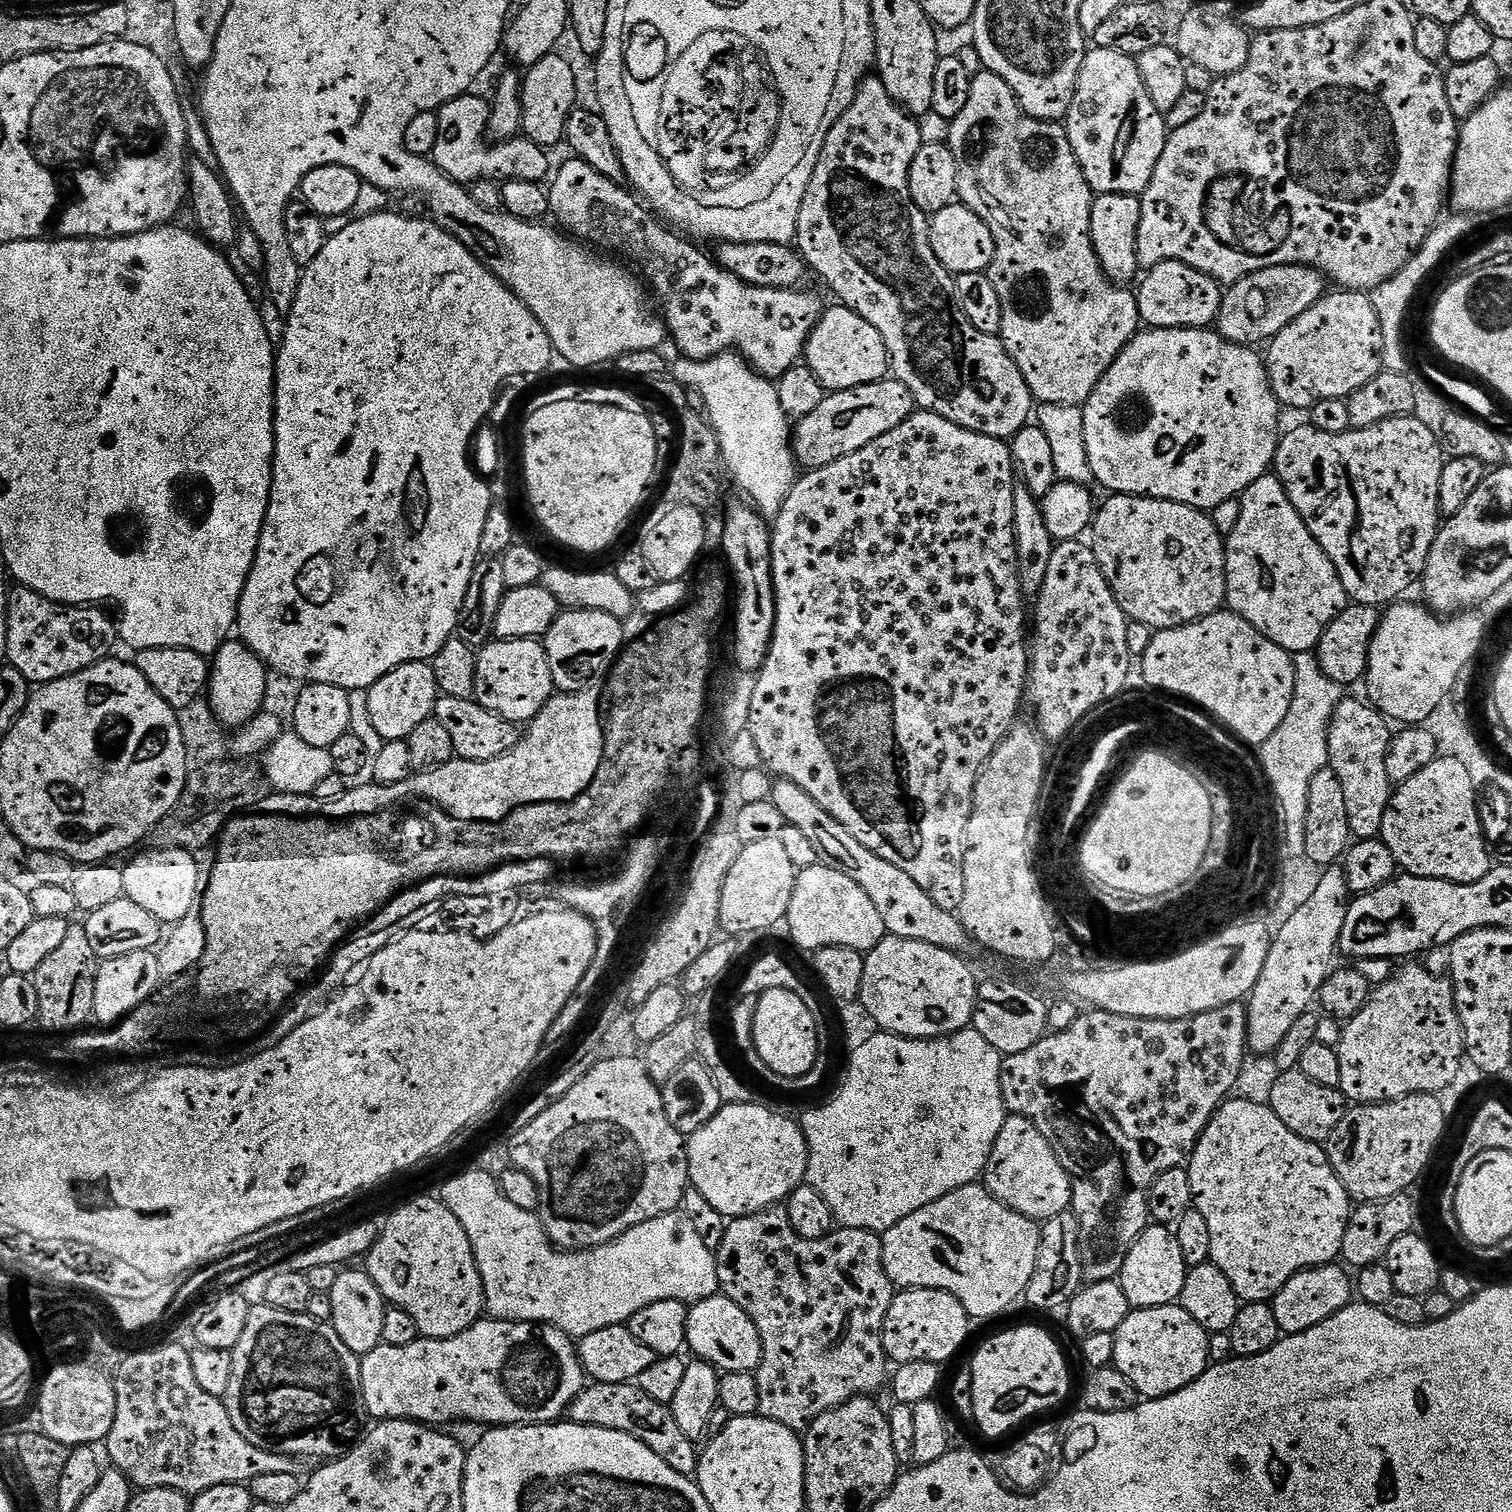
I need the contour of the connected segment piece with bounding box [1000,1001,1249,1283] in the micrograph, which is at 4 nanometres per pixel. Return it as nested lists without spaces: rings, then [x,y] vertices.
[[[1241,1001],[1228,1003],[1218,1010],[1203,1012],[1197,1016],[1187,1016],[1177,1020],[1151,1020],[1150,1018],[1134,1018],[1133,1016],[1119,1016],[1099,1010],[1085,1011],[1070,1026],[1070,1030],[1045,1034],[1038,1043],[1030,1046],[1030,1050],[1022,1050],[1022,1054],[1004,1056],[1000,1062],[1000,1081],[1002,1082],[1002,1098],[1005,1109],[1013,1116],[1025,1116],[1042,1130],[1042,1138],[1050,1142],[1054,1154],[1062,1162],[1071,1178],[1072,1207],[1079,1220],[1079,1248],[1080,1260],[1083,1262],[1084,1280],[1108,1281],[1119,1277],[1120,1270],[1125,1264],[1125,1254],[1134,1244],[1141,1233],[1150,1224],[1148,1214],[1148,1193],[1152,1185],[1163,1172],[1181,1167],[1196,1149],[1196,1143],[1206,1126],[1212,1120],[1212,1115],[1224,1103],[1231,1093],[1232,1087],[1242,1071],[1242,1064],[1248,1049],[1247,1040],[1247,1012],[1248,1009]]]

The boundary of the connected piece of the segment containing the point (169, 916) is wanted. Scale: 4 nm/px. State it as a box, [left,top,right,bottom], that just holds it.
[123,846,202,926]

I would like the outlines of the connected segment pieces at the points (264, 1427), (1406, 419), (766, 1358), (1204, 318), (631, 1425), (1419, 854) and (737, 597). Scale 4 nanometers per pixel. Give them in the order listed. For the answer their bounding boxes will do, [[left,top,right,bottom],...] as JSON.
[[223,1302,366,1462],[1273,414,1446,608],[714,1206,894,1430],[1135,260,1224,328],[567,1383,698,1477],[1379,754,1494,884],[720,503,776,673]]

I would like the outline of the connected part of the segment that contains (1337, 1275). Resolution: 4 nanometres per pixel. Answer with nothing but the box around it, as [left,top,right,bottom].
[1270,1262,1354,1336]

